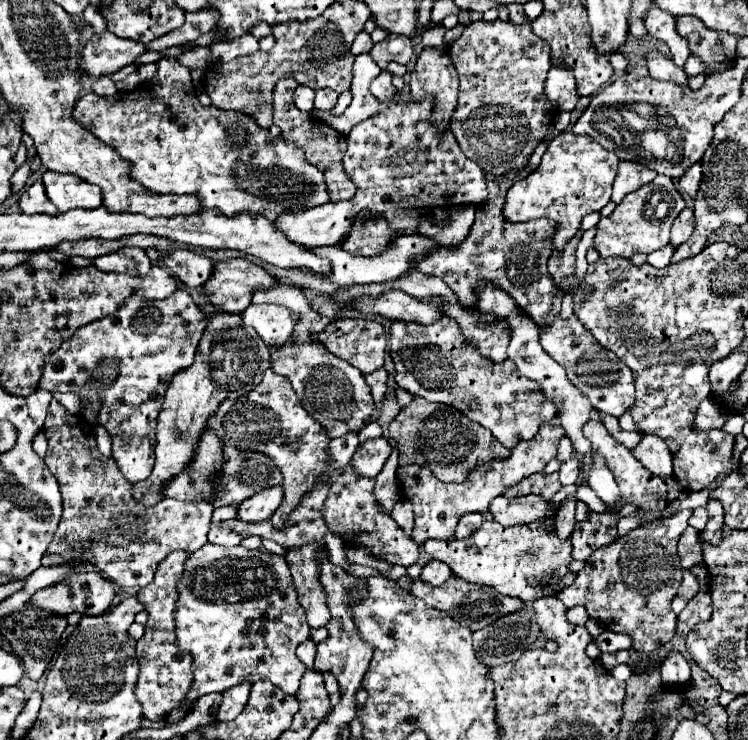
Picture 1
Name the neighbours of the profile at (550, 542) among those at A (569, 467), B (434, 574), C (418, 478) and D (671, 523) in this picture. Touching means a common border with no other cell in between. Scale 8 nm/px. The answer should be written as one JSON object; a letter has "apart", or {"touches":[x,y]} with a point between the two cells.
{"A":"apart","B":{"touches":[445,563]},"C":{"touches":[438,538]},"D":{"touches":[568,585]}}

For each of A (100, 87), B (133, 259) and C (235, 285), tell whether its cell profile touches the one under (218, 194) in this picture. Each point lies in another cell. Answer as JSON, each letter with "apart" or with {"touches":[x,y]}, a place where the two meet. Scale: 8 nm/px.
{"A":{"touches":[104,96]},"B":"apart","C":"apart"}

